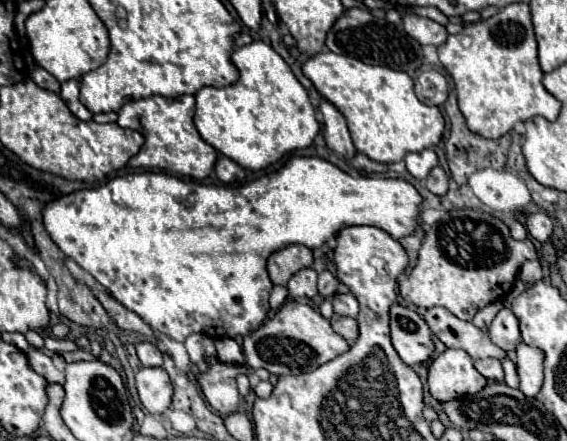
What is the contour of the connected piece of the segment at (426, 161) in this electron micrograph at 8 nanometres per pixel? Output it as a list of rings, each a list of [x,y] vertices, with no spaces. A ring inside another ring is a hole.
[[[427,148],[423,152],[411,152],[405,156],[405,164],[417,180],[423,180],[429,176],[431,168],[437,166],[437,154],[433,152],[433,148]]]

